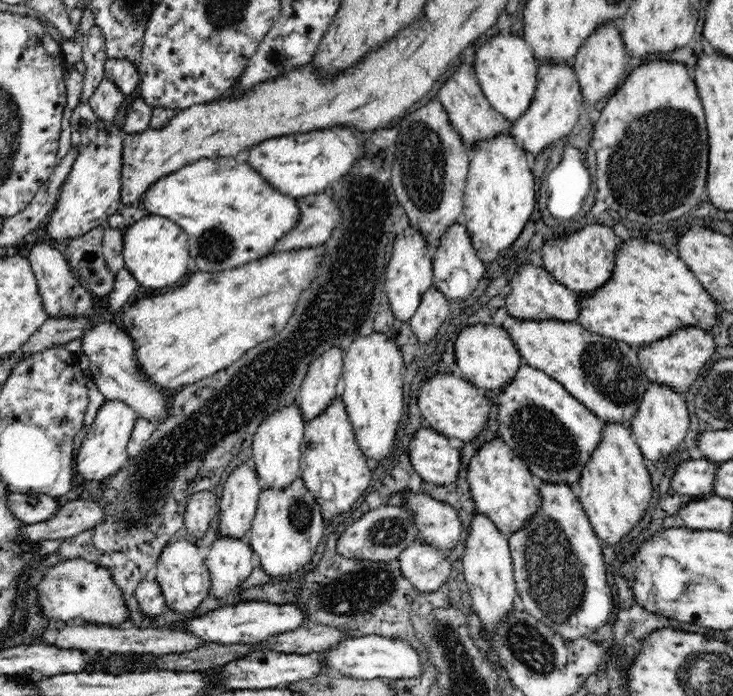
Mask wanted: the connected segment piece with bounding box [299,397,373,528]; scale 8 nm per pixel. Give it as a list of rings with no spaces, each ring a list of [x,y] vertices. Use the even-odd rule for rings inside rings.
[[[336,397],[319,417],[312,419],[305,426],[299,471],[304,487],[316,497],[320,505],[324,528],[338,515],[350,510],[358,502],[362,492],[368,488],[373,469],[370,468],[368,459],[360,452],[352,431],[352,423],[346,415],[341,398]]]

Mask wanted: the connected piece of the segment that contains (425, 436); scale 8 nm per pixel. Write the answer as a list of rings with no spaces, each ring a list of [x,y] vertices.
[[[426,425],[410,441],[409,457],[414,470],[435,486],[454,484],[461,470],[461,451],[450,446],[448,439]]]

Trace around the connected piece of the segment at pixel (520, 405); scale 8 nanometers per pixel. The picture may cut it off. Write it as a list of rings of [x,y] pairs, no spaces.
[[[523,364],[511,385],[497,395],[499,436],[519,459],[522,459],[536,480],[544,483],[564,483],[576,490],[590,455],[603,437],[606,422],[588,410],[552,377],[540,369]]]

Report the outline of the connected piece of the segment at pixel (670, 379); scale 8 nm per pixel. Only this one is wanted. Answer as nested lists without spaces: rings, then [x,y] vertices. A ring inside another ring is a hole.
[[[680,328],[669,337],[640,347],[637,352],[643,373],[651,383],[666,385],[676,393],[684,395],[692,388],[704,366],[710,362],[716,343],[713,335],[698,328]]]

